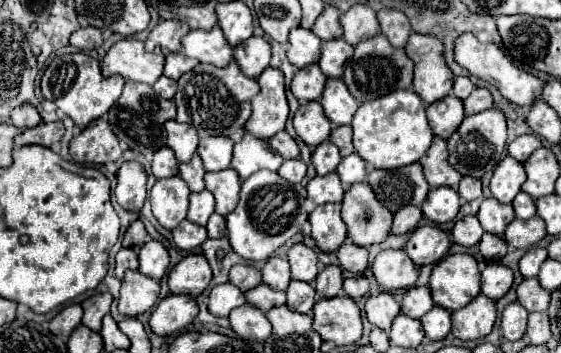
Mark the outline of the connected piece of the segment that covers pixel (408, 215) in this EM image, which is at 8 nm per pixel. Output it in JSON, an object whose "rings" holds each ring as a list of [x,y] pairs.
{"rings":[[[404,206],[394,214],[392,234],[404,234],[408,230],[414,230],[422,218],[422,210],[418,206]]]}

